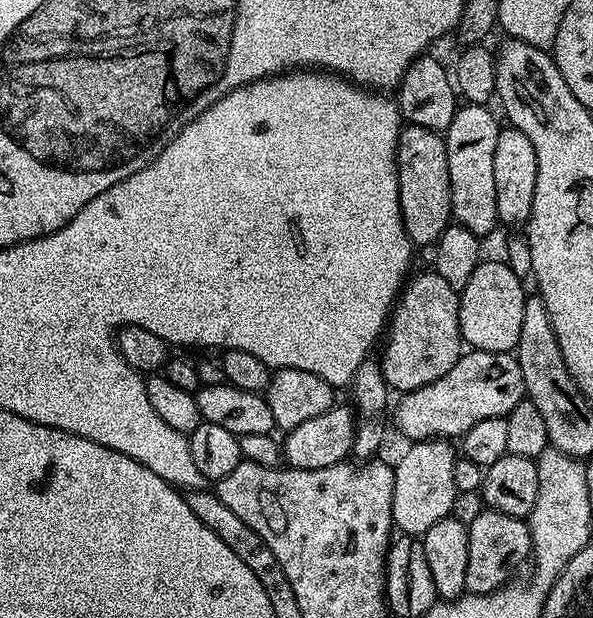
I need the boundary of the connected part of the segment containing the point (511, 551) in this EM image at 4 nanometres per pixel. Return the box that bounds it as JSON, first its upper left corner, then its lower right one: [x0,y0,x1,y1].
[466,510,532,594]

